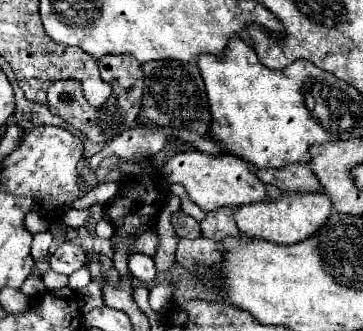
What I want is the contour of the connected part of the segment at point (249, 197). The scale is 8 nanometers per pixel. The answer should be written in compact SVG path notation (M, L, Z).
M170 135L166 139L166 145L170 149L176 147L186 147L184 151L174 153L162 167L162 175L168 183L180 183L184 185L188 197L202 209L202 211L212 211L218 207L238 207L244 203L254 203L266 199L266 189L262 181L250 171L246 161L240 161L240 157L234 155L208 155L192 147L190 141L184 141L176 135Z

